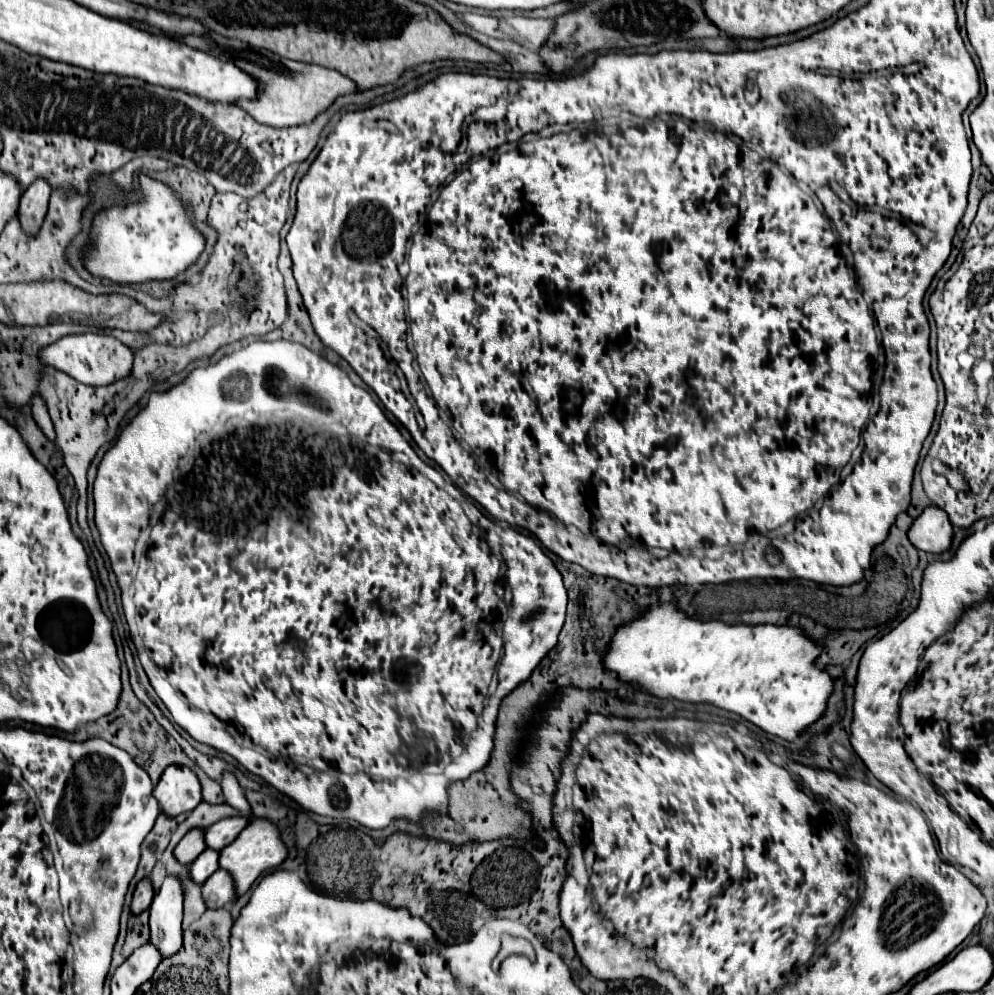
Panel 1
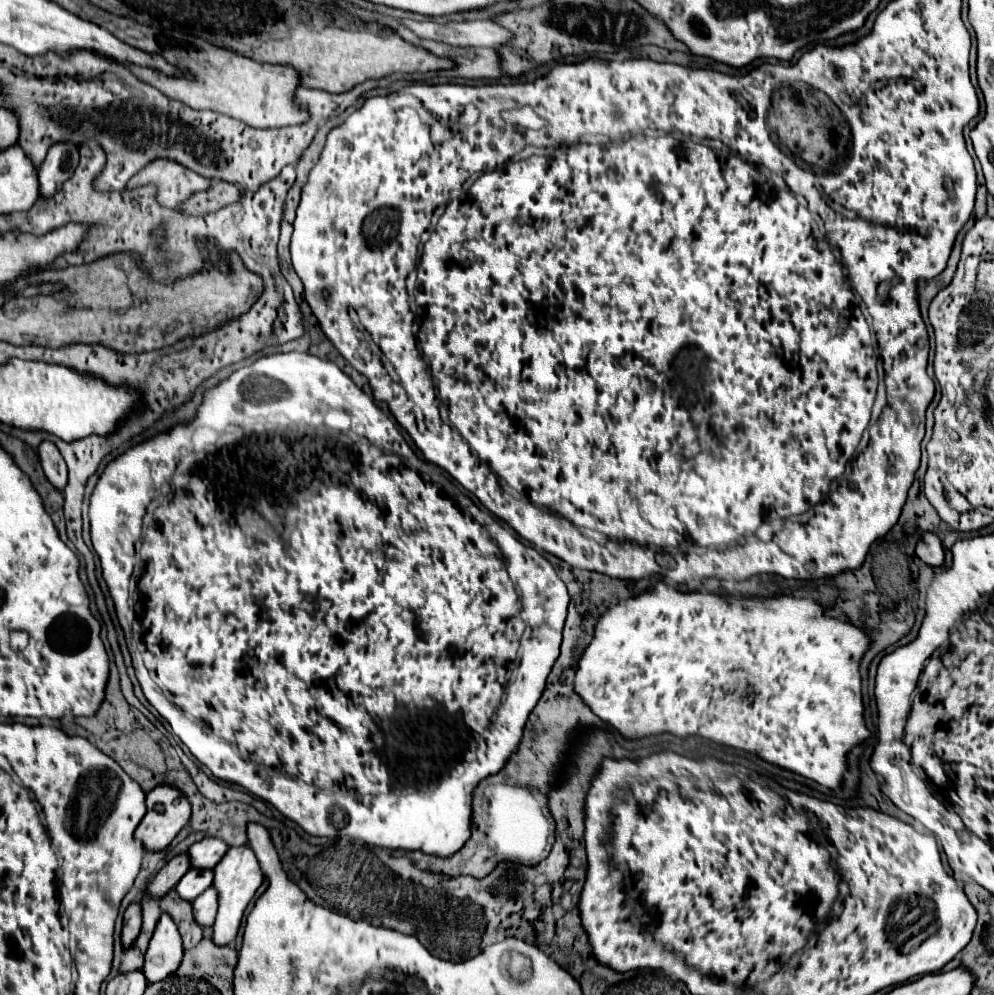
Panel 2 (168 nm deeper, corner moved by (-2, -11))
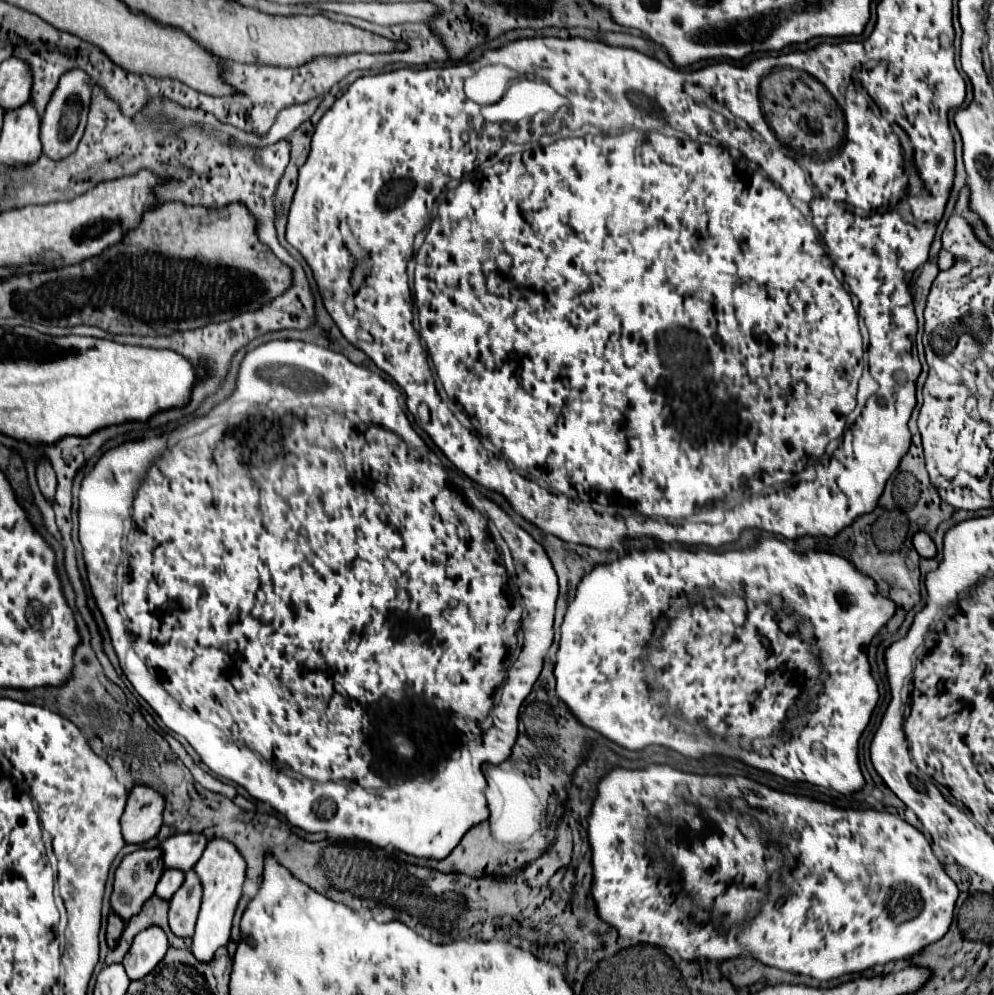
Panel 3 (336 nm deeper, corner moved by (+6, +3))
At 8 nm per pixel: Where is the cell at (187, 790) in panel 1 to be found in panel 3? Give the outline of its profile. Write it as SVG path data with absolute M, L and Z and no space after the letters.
M134 786L120 818L126 844L142 844L154 838L162 826L162 798L148 786Z

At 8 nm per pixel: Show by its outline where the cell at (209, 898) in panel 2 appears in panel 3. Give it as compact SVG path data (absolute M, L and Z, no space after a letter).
M190 870L186 874L184 884L170 900L168 924L176 936L190 938L194 934L194 922L198 916L200 898L202 898L202 884L198 882L198 876L194 874L194 870Z

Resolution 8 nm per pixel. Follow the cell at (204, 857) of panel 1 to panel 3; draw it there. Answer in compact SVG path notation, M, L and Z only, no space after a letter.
M164 870L164 874L160 876L160 880L156 884L156 896L162 900L170 900L174 896L174 892L182 886L182 882L184 882L184 872Z

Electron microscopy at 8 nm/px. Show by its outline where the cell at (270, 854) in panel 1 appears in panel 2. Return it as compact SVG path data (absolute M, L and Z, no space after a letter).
M236 846L230 848L226 852L226 856L216 864L214 868L214 888L218 890L220 896L220 908L218 908L218 916L216 922L212 926L212 938L216 944L232 944L236 938L236 932L240 928L244 910L248 906L248 902L254 898L256 890L260 888L260 884L264 882L264 872L260 868L260 862L256 858L256 854L248 848L248 846Z

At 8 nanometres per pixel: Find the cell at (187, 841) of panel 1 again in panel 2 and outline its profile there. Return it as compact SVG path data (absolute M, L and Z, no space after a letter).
M188 852L174 856L174 858L172 858L164 868L160 868L160 870L154 874L154 878L150 880L150 884L148 884L150 894L154 894L154 896L164 896L170 888L174 888L174 886L180 882L180 878L182 878L188 870L190 870L190 856L188 856Z

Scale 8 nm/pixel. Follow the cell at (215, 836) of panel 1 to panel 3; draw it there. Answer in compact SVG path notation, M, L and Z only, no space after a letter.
M176 834L166 838L160 844L162 850L162 862L164 868L176 868L182 872L188 872L194 868L198 858L202 856L202 850L206 848L208 840L202 838L202 834Z

